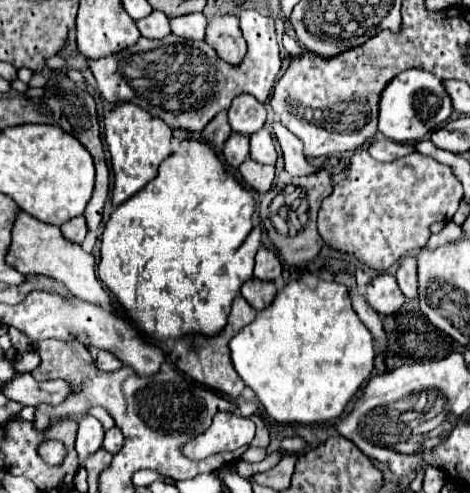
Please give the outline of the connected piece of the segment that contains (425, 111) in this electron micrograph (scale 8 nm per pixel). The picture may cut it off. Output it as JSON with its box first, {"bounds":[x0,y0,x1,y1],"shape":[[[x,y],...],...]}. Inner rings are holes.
{"bounds":[379,69,453,143],"shape":[[[407,69],[399,73],[381,93],[379,103],[379,131],[397,143],[421,141],[431,129],[439,127],[453,115],[451,97],[441,79],[425,69]]]}

